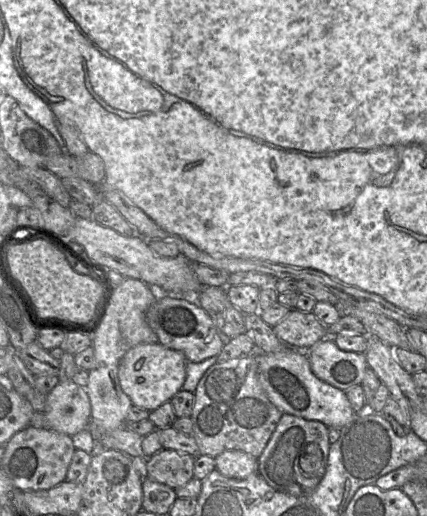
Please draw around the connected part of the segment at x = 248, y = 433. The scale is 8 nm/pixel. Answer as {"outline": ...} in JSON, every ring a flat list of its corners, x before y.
{"outline":[[258,353,216,362,200,379,190,416,192,436,200,455,215,458,225,451,236,450,258,459,265,449,283,413,269,400,261,385]]}

